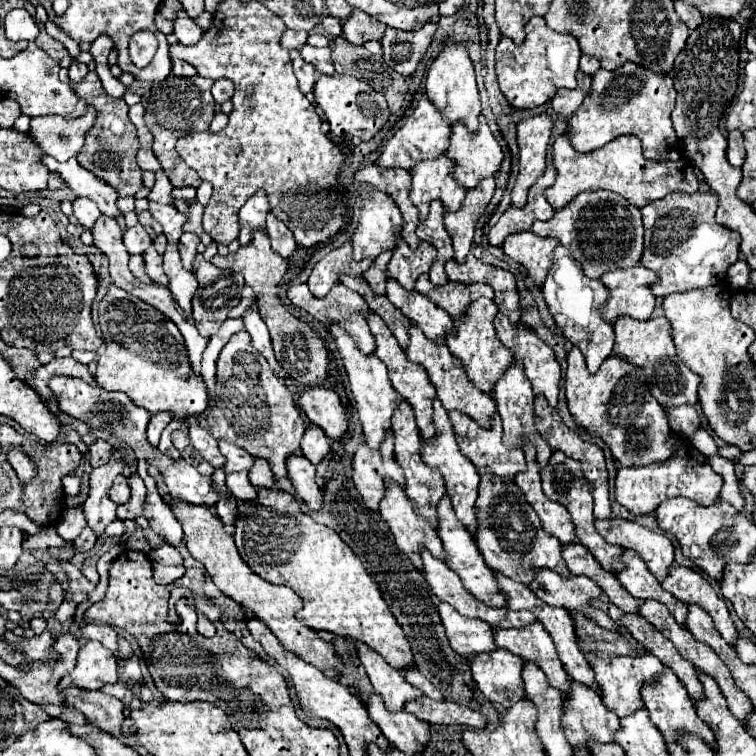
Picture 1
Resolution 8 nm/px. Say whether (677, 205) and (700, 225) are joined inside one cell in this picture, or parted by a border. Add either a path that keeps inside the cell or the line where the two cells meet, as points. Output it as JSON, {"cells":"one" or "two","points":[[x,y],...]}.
{"cells":"one","points":[[692,206]]}

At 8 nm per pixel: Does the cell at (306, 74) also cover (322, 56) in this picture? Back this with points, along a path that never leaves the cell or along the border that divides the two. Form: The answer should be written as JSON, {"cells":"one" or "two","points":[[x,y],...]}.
{"cells":"two","points":[[299,51],[301,58],[303,58],[305,62],[312,64],[315,67],[315,70],[318,70],[320,74]]}

